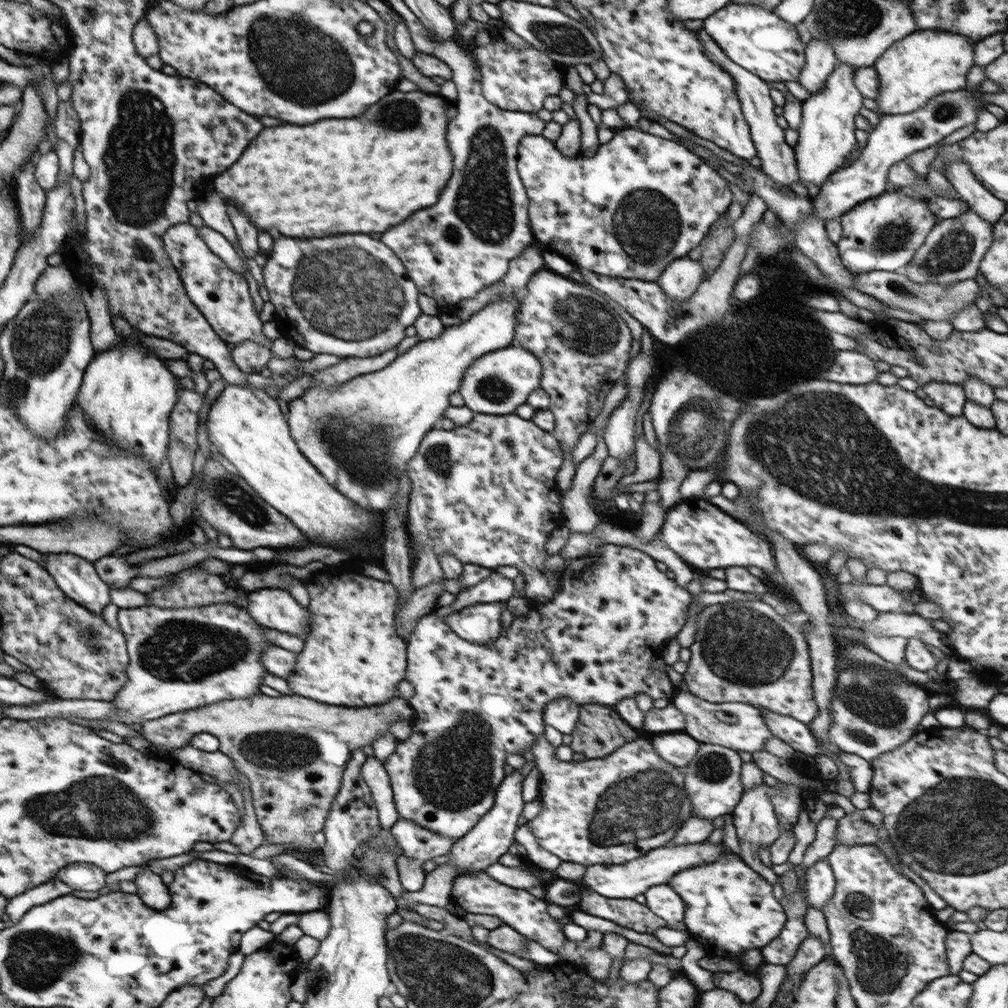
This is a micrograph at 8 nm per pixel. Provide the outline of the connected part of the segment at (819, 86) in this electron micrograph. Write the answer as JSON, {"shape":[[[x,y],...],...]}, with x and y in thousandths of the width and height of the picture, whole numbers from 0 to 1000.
{"shape":[[[806,40],[799,47],[799,63],[794,70],[791,81],[804,94],[815,90],[821,74],[833,62],[829,58],[827,49],[818,40]]]}

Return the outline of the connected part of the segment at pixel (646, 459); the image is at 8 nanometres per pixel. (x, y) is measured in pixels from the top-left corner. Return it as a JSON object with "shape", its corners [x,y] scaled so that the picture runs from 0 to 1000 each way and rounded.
{"shape":[[[638,433],[630,438],[631,467],[625,471],[618,472],[614,481],[631,480],[631,478],[641,478],[643,476],[653,476],[656,472],[656,454],[649,443],[641,438]]]}

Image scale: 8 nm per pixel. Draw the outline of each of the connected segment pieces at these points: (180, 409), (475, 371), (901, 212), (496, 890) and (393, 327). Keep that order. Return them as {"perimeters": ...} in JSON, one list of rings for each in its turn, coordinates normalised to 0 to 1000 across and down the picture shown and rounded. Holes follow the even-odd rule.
{"perimeters":[[[[177,381],[177,395],[167,415],[167,456],[175,482],[184,483],[191,472],[190,458],[196,446],[196,411],[203,391],[184,386]]],[[[504,342],[473,355],[457,375],[455,389],[460,401],[476,411],[508,411],[523,399],[524,392],[536,385],[538,362],[534,355],[517,343]]],[[[887,185],[887,189],[858,198],[834,214],[835,235],[829,244],[836,263],[843,270],[887,270],[893,264],[899,264],[917,242],[925,226],[934,219],[921,208],[916,196],[901,194],[899,188],[894,187]]],[[[481,864],[472,865],[469,868],[454,868],[449,873],[447,893],[462,905],[494,909],[500,917],[507,919],[524,932],[531,933],[550,946],[554,946],[554,942],[563,933],[554,914],[542,904],[544,895],[540,891],[533,891],[523,883],[496,877],[488,873]]],[[[357,232],[274,236],[261,265],[261,275],[267,299],[273,304],[271,318],[278,325],[279,333],[302,341],[298,345],[313,351],[375,353],[394,345],[403,333],[401,327],[419,312],[415,303],[418,290],[395,253],[379,239]],[[306,319],[315,325],[312,327]]]]}

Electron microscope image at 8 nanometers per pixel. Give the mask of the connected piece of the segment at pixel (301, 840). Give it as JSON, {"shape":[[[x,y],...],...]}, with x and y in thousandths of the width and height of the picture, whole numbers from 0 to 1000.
{"shape":[[[260,687],[246,692],[234,692],[200,700],[196,704],[185,704],[165,711],[145,715],[141,718],[141,730],[151,740],[161,743],[164,748],[188,739],[196,727],[206,727],[217,734],[217,745],[228,750],[240,768],[245,770],[255,814],[266,836],[292,837],[298,840],[310,838],[311,829],[320,823],[328,803],[329,795],[338,781],[340,766],[348,744],[359,743],[383,724],[389,717],[411,716],[413,705],[405,694],[390,691],[381,699],[370,699],[357,703],[320,698],[298,689],[268,691]]]}

